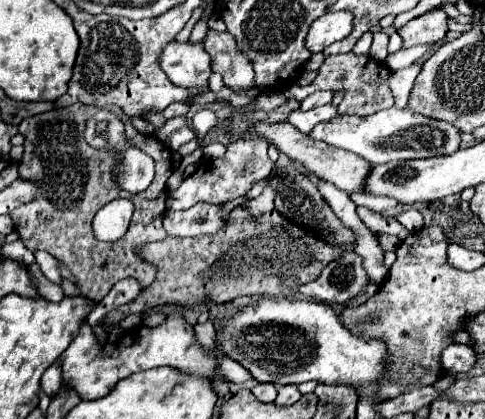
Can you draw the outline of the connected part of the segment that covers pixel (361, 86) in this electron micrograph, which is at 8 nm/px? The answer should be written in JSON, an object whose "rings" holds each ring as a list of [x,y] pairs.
{"rings":[[[331,54],[325,58],[323,66],[319,68],[317,72],[317,78],[307,84],[307,86],[299,86],[299,84],[293,84],[289,86],[283,94],[287,98],[295,98],[295,100],[303,100],[307,98],[309,94],[313,94],[315,90],[345,90],[345,98],[343,102],[337,106],[337,112],[339,114],[345,114],[345,112],[353,112],[353,114],[375,114],[383,108],[391,108],[395,104],[393,100],[393,94],[391,94],[391,88],[389,88],[389,80],[391,80],[393,72],[379,60],[375,60],[371,54]]]}

